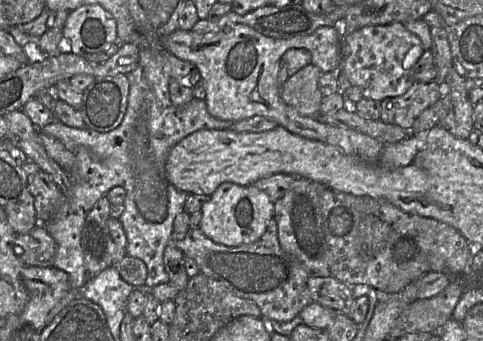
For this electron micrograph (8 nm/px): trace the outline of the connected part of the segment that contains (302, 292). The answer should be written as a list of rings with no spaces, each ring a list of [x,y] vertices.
[[[274,218],[255,242],[237,247],[217,244],[199,228],[190,229],[181,240],[172,240],[176,248],[192,258],[200,273],[222,282],[236,295],[253,301],[262,315],[270,320],[290,321],[312,302],[307,281],[312,274],[298,259],[283,251]]]

